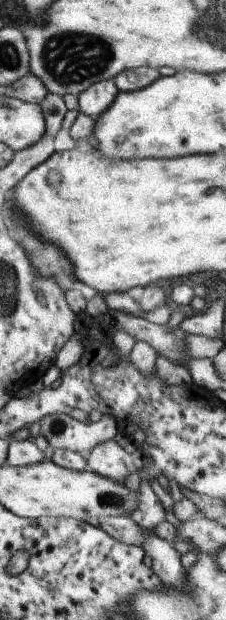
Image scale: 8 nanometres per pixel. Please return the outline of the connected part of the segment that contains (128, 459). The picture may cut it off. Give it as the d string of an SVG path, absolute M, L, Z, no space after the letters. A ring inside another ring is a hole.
M113 439L92 446L84 458L88 469L117 482L123 482L124 477L139 466L137 455L126 453Z

